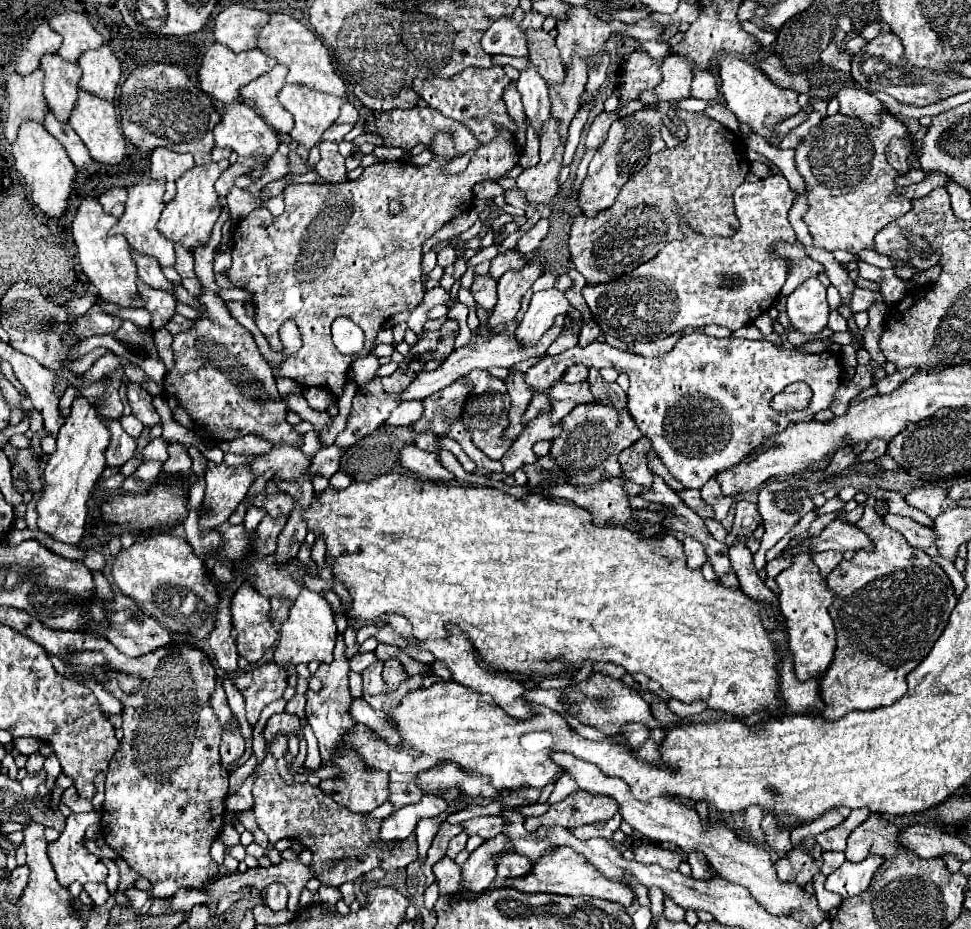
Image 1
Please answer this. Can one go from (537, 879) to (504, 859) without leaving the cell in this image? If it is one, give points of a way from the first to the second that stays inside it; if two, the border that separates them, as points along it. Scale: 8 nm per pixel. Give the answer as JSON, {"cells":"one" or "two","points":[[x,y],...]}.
{"cells":"two","points":[[505,885],[508,880],[524,879],[524,876],[527,876],[528,872],[531,872],[531,869],[535,866],[536,860]]}

